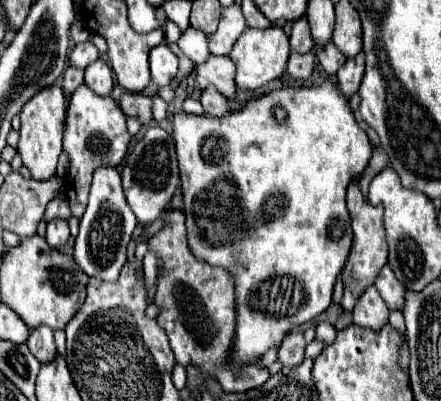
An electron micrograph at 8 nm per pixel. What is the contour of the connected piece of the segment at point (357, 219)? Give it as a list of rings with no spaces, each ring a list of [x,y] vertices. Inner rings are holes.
[[[352,180],[352,184],[348,186],[348,212],[352,218],[352,230],[354,230],[354,244],[350,250],[350,256],[346,260],[344,272],[342,272],[342,280],[344,280],[344,296],[342,296],[342,308],[344,310],[352,310],[354,302],[358,300],[358,296],[374,282],[374,278],[378,276],[380,268],[386,264],[386,256],[388,256],[388,244],[384,238],[384,226],[382,226],[382,206],[372,206],[360,186],[358,180]]]

